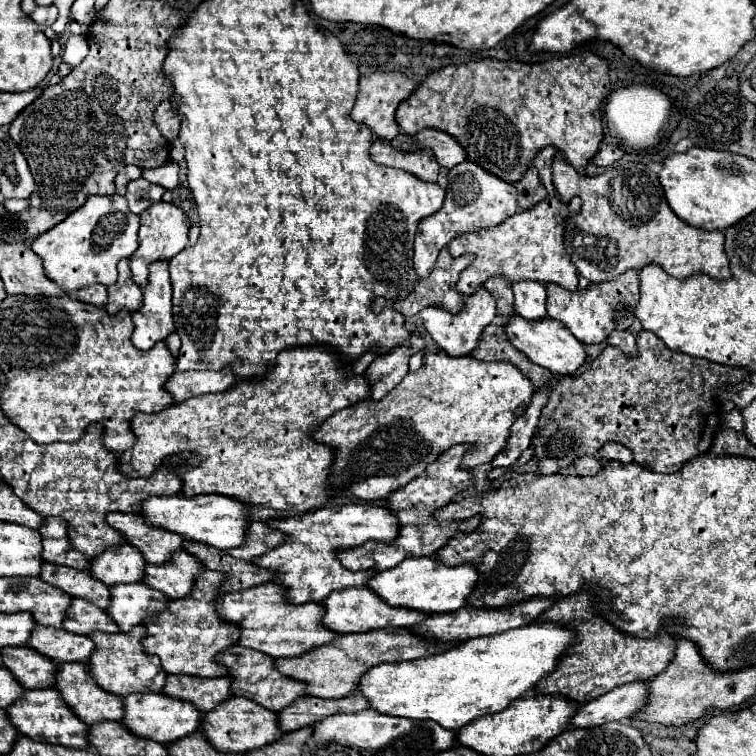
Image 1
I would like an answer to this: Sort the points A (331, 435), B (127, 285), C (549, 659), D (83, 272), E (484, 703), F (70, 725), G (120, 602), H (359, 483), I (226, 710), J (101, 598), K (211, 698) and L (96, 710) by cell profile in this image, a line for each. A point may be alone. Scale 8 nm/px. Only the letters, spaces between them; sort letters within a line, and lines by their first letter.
A H
B
C E
D
F
G
I
J
K
L

